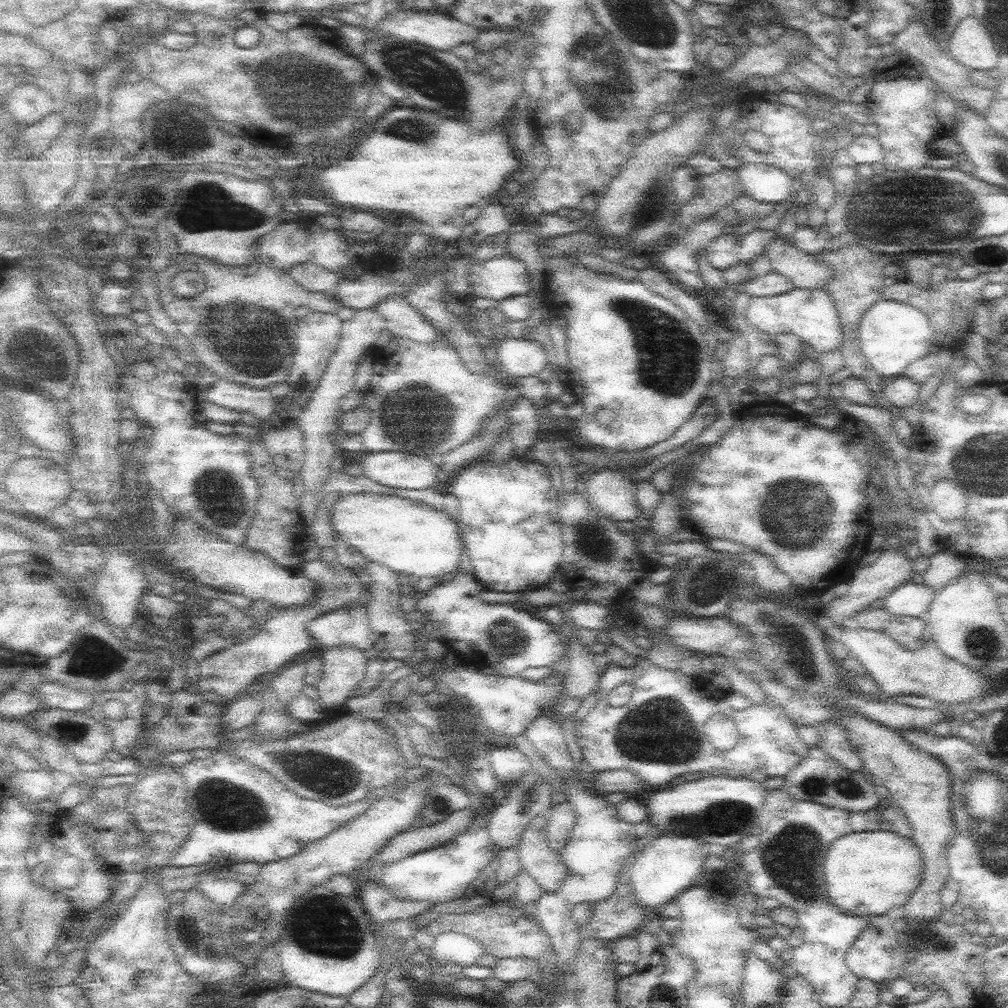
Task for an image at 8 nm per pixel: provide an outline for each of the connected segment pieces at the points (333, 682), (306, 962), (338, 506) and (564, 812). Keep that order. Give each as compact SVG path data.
M338 645L328 648L323 656L324 674L314 688L318 690L320 710L328 712L345 705L349 696L362 683L368 658L353 645Z
M328 882L314 887L307 894L297 899L285 919L286 930L277 940L277 949L286 983L292 987L300 987L314 992L324 992L330 996L346 996L366 984L374 977L380 965L377 950L377 934L371 917L363 908L363 903L354 898L340 896L332 892Z
M350 493L332 505L330 520L346 545L357 549L368 561L388 566L414 578L453 574L461 562L458 524L446 510L436 510L422 501L391 495Z
M570 800L554 805L548 818L547 841L552 850L561 853L564 850L576 824L577 812Z

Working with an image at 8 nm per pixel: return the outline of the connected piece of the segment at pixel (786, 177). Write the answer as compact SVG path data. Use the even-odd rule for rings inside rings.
M748 163L741 164L737 171L745 194L754 200L787 203L795 195L792 176L778 166Z

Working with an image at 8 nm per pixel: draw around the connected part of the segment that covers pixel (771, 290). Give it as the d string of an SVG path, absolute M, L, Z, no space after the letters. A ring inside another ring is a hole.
M776 271L764 276L754 277L745 282L731 286L738 292L747 292L751 297L771 297L794 290L794 283Z

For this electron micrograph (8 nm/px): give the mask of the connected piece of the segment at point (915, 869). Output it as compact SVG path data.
M874 830L842 835L824 860L824 881L829 902L843 914L876 917L895 908L900 911L914 895L924 872L922 854L912 838Z

